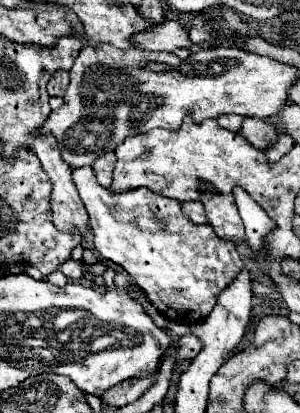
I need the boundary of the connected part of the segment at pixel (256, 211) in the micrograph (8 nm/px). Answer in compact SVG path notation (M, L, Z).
M234 188L234 200L246 228L246 246L258 254L264 248L264 238L276 228L276 222L244 188Z

